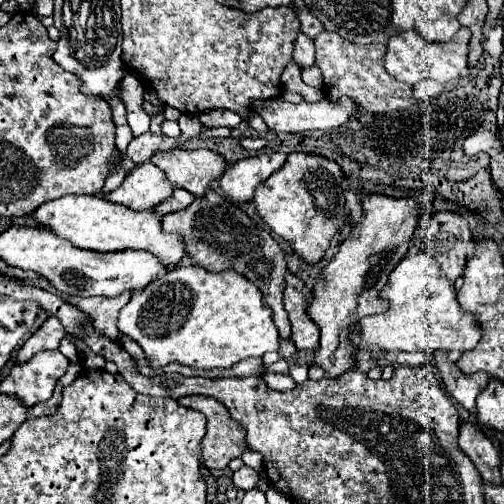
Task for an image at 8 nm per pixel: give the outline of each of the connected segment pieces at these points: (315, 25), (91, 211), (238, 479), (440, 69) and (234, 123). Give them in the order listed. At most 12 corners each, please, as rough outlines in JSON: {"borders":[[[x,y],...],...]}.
{"borders":[[[300,9],[300,31],[310,39],[322,33],[320,21]],[[66,195],[32,213],[80,249],[148,251],[168,269],[188,253],[162,217]],[[244,465],[232,475],[238,489],[250,491],[258,471]],[[470,29],[444,45],[418,33],[388,41],[386,71],[408,85],[454,83],[466,69]],[[216,109],[198,117],[204,127],[240,125],[240,117],[232,111]]]}

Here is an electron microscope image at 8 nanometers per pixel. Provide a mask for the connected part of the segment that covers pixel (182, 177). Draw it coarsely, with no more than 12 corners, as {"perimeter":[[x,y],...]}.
{"perimeter":[[210,149],[156,151],[170,183],[202,197],[226,169]]}

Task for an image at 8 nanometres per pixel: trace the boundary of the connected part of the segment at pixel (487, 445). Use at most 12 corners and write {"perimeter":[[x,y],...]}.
{"perimeter":[[460,423],[458,445],[484,481],[500,485],[500,455],[482,427]]}

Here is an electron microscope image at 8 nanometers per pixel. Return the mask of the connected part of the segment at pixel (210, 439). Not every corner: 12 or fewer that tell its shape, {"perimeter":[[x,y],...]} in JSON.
{"perimeter":[[178,399],[206,415],[200,461],[226,469],[246,447],[246,429],[220,401]]}

